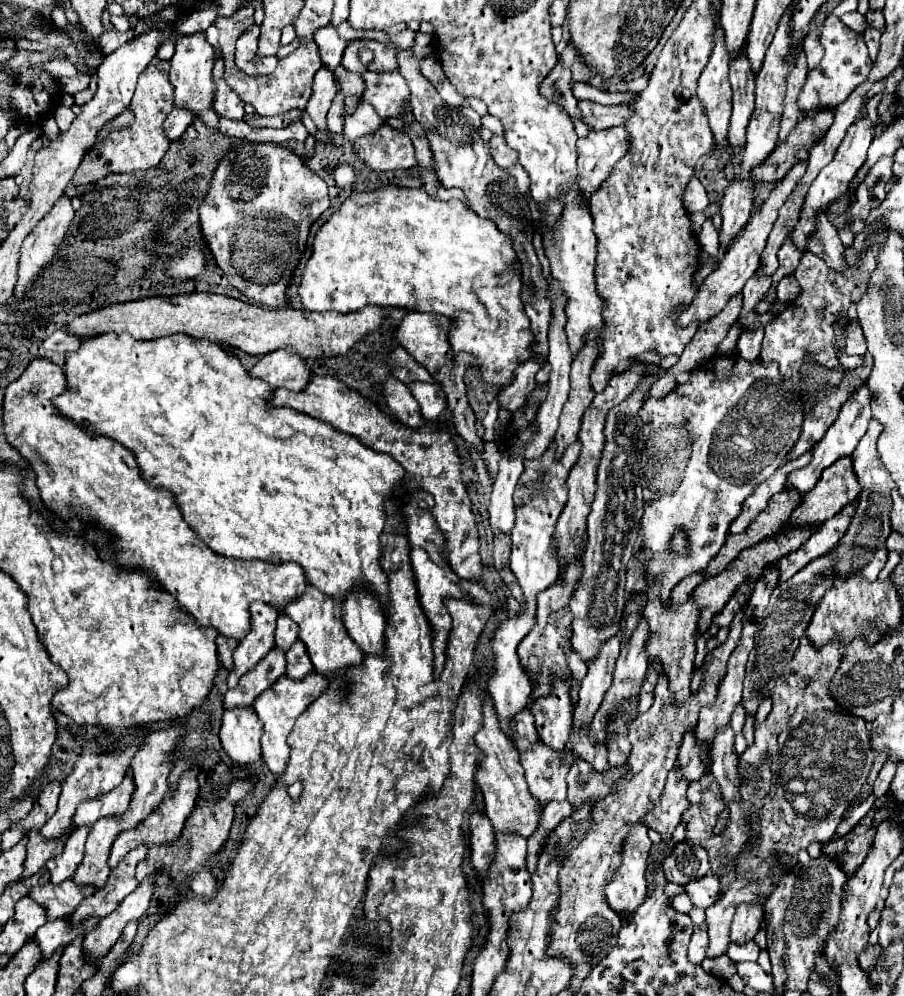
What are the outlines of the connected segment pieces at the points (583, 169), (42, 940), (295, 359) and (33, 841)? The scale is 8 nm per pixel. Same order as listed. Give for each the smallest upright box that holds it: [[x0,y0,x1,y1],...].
[[576,126,630,198],[34,918,100,958],[250,350,312,392],[24,830,64,878]]

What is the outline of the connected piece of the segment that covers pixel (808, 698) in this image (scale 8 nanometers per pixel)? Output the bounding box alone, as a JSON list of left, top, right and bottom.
[706,636,874,958]

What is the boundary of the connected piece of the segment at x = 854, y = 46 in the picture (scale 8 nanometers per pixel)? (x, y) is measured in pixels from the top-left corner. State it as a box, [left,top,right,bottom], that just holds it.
[798,14,872,112]

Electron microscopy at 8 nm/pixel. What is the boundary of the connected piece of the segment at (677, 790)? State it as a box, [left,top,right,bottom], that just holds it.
[644,768,690,840]

